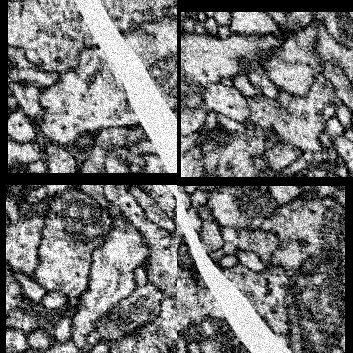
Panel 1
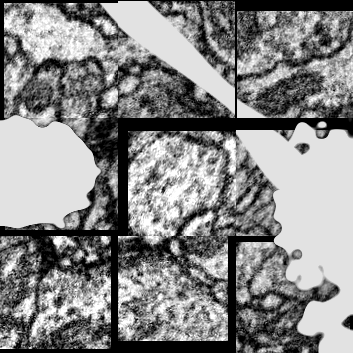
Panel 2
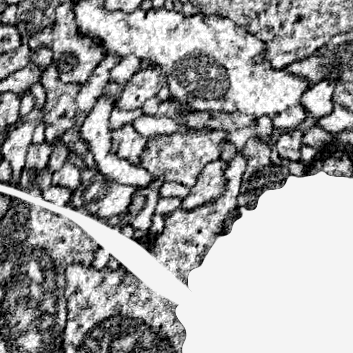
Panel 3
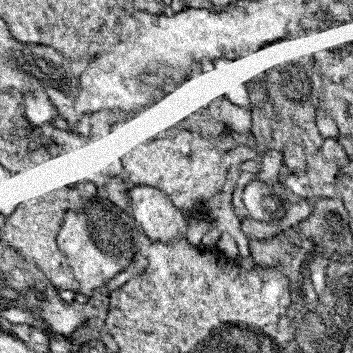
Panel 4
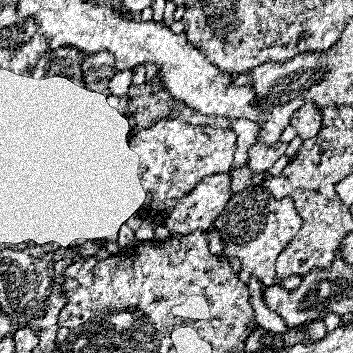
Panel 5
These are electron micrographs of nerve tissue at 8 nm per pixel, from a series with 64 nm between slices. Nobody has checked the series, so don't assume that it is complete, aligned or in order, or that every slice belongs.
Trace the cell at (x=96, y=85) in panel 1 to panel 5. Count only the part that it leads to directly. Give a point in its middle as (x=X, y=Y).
(x=66, y=20)

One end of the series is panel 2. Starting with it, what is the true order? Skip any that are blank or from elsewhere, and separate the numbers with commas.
2, 5, 4, 3, 1

